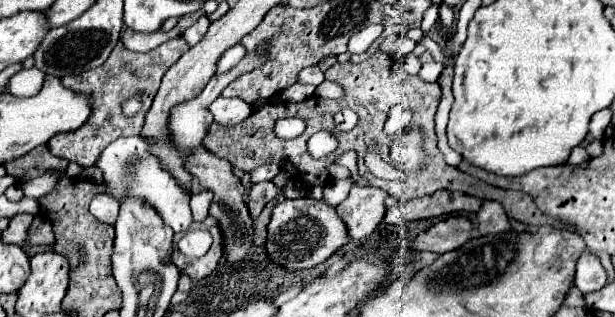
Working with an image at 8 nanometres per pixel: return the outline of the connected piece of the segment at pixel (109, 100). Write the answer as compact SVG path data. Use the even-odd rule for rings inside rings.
M175 37L175 39L169 39L165 41L163 45L159 45L157 49L153 51L147 51L147 53L135 53L135 51L129 51L125 49L121 43L111 51L109 59L91 69L91 71L83 71L79 75L67 75L63 77L63 85L71 87L71 89L79 89L83 93L91 93L91 101L95 101L95 113L91 115L91 121L87 121L87 125L83 125L83 129L77 129L77 133L59 133L55 137L51 137L51 141L47 143L49 151L55 155L55 157L63 157L67 161L75 161L83 167L91 167L99 153L109 145L113 143L115 139L119 137L133 137L133 135L139 135L139 129L143 127L143 117L145 113L149 111L151 103L153 103L153 97L161 85L161 79L165 75L165 71L185 53L189 51L189 45L183 37ZM141 93L141 103L143 107L127 117L123 115L121 111L121 103L133 95Z

